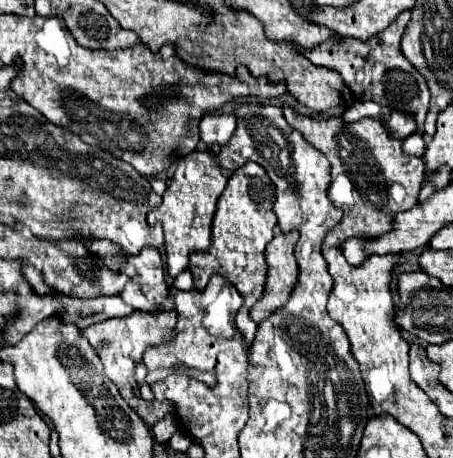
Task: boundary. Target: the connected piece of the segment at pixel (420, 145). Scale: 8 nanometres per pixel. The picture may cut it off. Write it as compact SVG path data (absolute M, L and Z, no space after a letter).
M413 133L411 137L407 137L407 139L403 141L403 153L405 153L405 155L417 155L417 157L421 157L423 151L425 151L425 141L423 141L421 135Z

